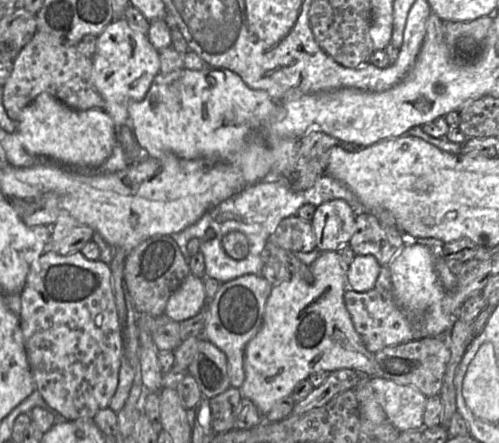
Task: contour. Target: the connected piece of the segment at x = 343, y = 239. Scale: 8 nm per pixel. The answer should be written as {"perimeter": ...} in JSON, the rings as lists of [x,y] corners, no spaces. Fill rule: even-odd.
{"perimeter":[[[343,199],[326,201],[315,208],[311,220],[319,251],[337,251],[349,243],[355,230],[356,214]]]}

